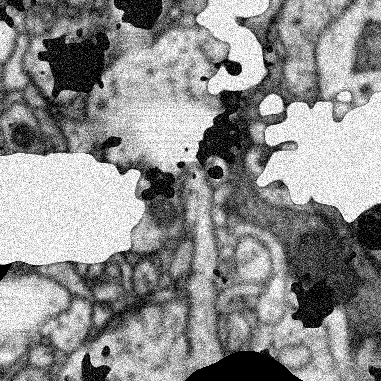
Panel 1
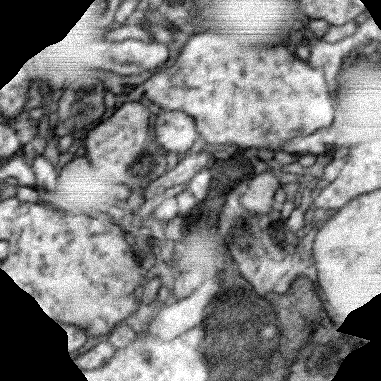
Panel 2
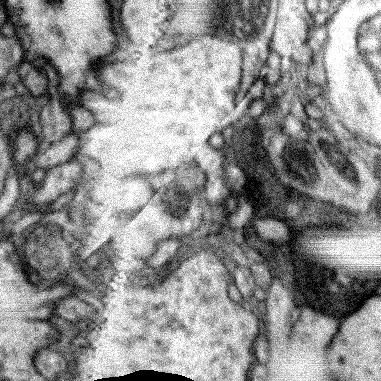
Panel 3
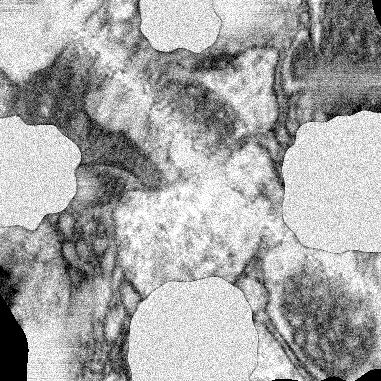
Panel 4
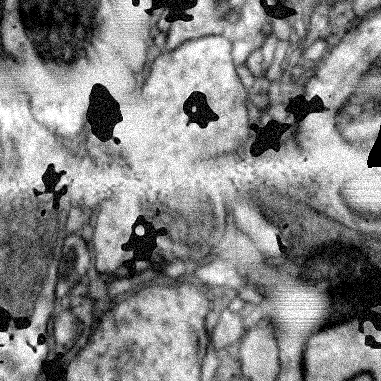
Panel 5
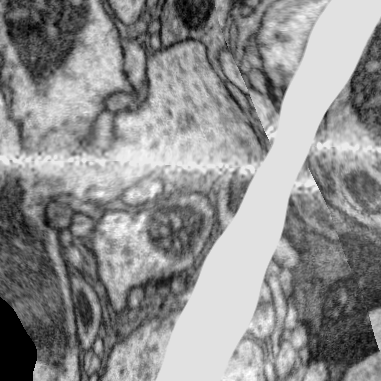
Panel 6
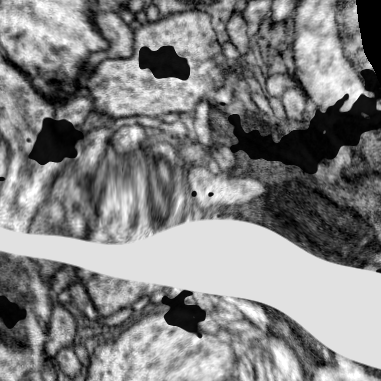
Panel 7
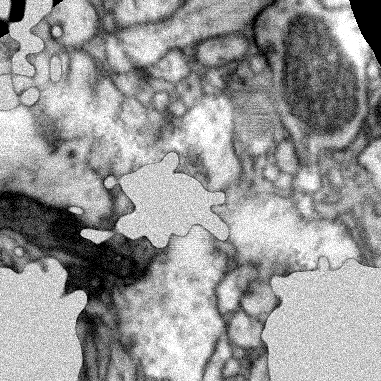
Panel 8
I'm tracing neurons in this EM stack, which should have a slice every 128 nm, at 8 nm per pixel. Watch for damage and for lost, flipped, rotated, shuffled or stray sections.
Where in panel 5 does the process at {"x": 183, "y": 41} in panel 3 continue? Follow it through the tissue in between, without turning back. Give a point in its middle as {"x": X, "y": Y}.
{"x": 200, "y": 12}

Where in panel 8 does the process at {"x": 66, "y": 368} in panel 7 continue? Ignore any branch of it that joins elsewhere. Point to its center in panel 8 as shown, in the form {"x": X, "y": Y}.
{"x": 218, "y": 51}

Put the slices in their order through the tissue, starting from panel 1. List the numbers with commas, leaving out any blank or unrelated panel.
1, 2, 3, 7, 6, 5, 4, 8

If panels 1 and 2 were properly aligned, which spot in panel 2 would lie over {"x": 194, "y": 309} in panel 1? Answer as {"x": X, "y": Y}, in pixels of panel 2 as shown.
{"x": 122, "y": 260}

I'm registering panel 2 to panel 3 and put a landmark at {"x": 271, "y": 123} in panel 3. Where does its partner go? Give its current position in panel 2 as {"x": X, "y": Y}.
{"x": 261, "y": 185}

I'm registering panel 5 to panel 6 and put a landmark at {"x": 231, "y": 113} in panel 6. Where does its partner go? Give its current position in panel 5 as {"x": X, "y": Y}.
{"x": 223, "y": 102}

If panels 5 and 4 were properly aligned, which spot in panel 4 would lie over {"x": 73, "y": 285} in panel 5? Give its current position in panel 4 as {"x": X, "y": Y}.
{"x": 295, "y": 32}

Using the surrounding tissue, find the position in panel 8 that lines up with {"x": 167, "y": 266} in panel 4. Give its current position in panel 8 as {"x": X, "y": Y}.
{"x": 180, "y": 337}

